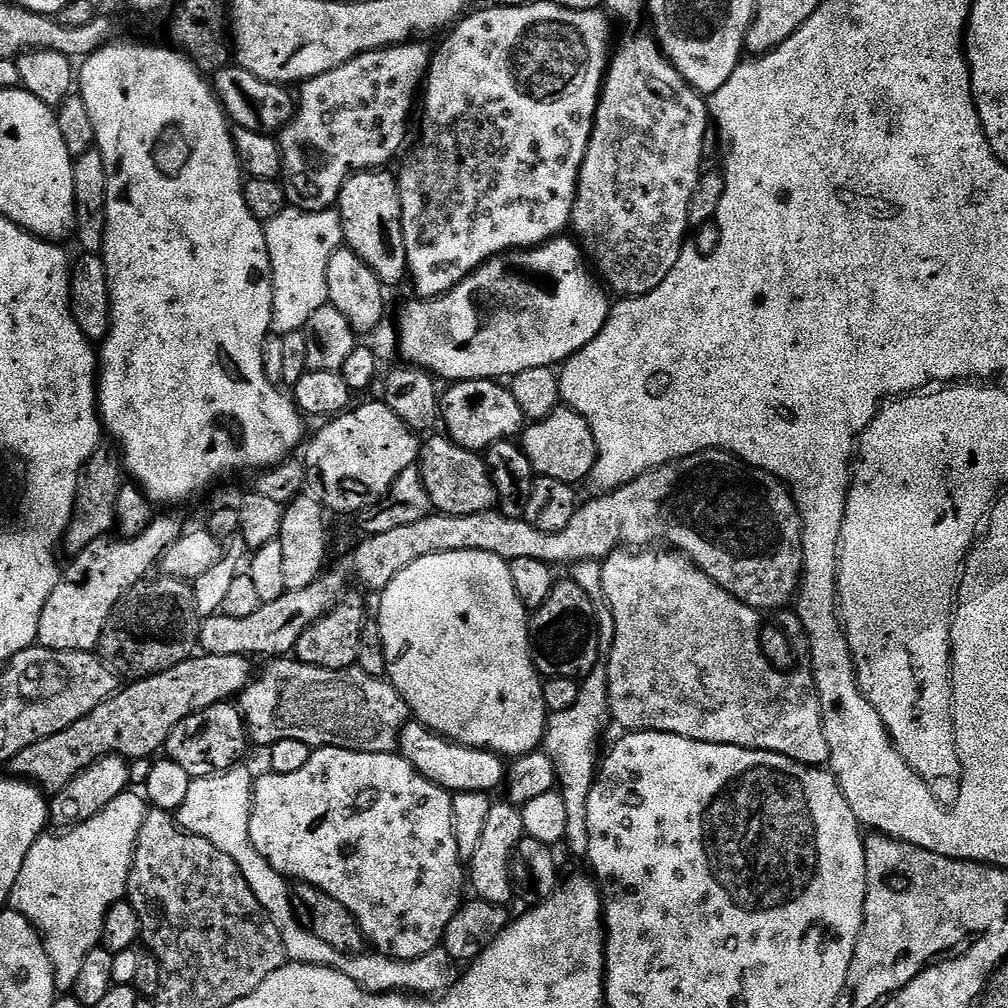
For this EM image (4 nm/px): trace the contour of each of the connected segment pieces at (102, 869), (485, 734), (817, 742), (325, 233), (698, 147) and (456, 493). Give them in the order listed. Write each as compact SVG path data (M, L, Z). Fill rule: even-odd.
M135 791L118 794L118 798L94 814L94 818L67 830L57 831L57 836L45 834L38 837L34 846L30 846L30 854L26 854L26 862L22 862L18 882L14 882L11 907L21 912L39 932L56 975L56 987L61 993L68 994L75 989L78 973L82 971L82 962L86 962L86 954L90 954L90 950L101 943L100 935L110 906L125 899L128 891L128 875L132 869L132 857L136 854L138 830L142 830L146 811L145 797Z
M462 550L461 552L447 552L446 554L430 554L430 558L418 558L406 570L397 574L387 586L384 587L380 600L380 637L384 643L384 662L386 676L390 683L396 687L398 694L408 703L409 713L421 724L431 728L447 740L465 744L468 748L484 748L487 752L494 752L501 758L515 758L525 756L528 752L535 752L544 743L547 730L548 707L544 705L544 686L542 677L536 671L532 662L530 641L528 639L529 609L518 598L514 584L510 579L508 561L498 558L489 552L478 550Z
M617 550L611 552L609 556L605 556L600 568L600 588L604 591L604 600L608 603L608 608L612 611L612 624L616 627L616 633L612 636L612 649L607 649L606 665L608 667L608 711L613 721L620 723L624 730L628 732L665 732L666 734L674 734L682 738L690 738L698 742L710 742L711 744L729 744L730 746L738 746L739 748L753 748L754 750L762 750L763 752L777 752L786 758L790 758L799 764L810 764L813 766L824 766L830 760L830 746L826 746L826 734L824 733L824 723L822 722L822 710L820 709L820 699L816 693L816 684L812 680L811 671L804 672L779 672L778 669L772 668L772 664L766 657L760 653L760 616L761 613L757 609L752 608L748 604L744 604L738 598L731 596L725 588L718 586L710 579L701 568L696 567L687 556L675 550Z
M285 207L278 218L264 224L266 250L272 267L272 323L271 331L279 337L304 329L310 322L310 314L328 303L326 266L330 266L330 254L344 244L344 231L339 211L299 212Z
M651 31L632 32L629 36L622 37L620 45L618 44L619 40L611 53L608 71L604 74L604 87L600 90L600 101L596 107L596 117L592 123L590 142L586 146L586 158L582 162L580 173L576 179L576 197L572 207L570 228L571 231L576 231L574 233L575 239L582 245L582 251L590 261L591 267L598 273L599 279L613 293L616 291L617 297L627 298L641 296L654 290L654 286L658 286L662 282L662 278L666 278L666 274L670 274L670 270L674 270L674 262L678 262L681 250L686 247L684 235L687 232L689 235L690 232L688 223L690 198L694 194L694 186L698 186L702 169L705 167L705 165L703 166L704 139L708 136L708 128L710 132L710 113L708 100L696 89L691 88L686 82L686 78L682 78L682 74L669 62L663 50L660 49L660 44Z
M429 435L429 440L423 441L418 457L422 486L426 486L426 494L430 496L433 509L451 516L493 511L498 501L483 455L458 446L447 435L439 435Z

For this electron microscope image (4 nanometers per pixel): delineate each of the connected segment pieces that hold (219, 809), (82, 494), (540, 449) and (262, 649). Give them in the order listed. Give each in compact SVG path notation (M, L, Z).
M244 766L231 768L219 776L195 778L192 780L186 800L178 809L178 823L184 831L214 842L214 846L218 846L222 854L230 854L230 858L234 858L238 870L242 870L242 878L250 882L250 890L254 890L254 896L262 902L272 920L280 927L288 960L293 964L317 964L338 970L346 974L346 978L354 978L354 982L358 982L358 986L362 986L367 992L407 990L412 994L439 993L449 983L450 957L443 947L435 948L425 956L413 960L394 960L390 956L381 956L372 950L345 955L316 938L305 928L296 914L289 881L281 876L278 870L274 870L274 866L270 866L270 862L266 862L262 854L258 854L254 842L250 840L253 787L254 776L251 776Z
M107 446L96 448L94 454L84 463L83 470L78 474L74 510L62 541L63 551L65 548L69 557L82 554L82 550L86 550L90 542L98 542L116 527L118 490L122 490L125 486L126 469L121 453L115 447L112 448L107 448Z
M561 406L555 408L551 414L541 420L531 421L521 431L518 437L518 443L524 456L528 460L528 467L536 476L545 476L554 478L563 484L579 485L579 480L587 481L591 477L594 462L596 461L596 443L590 430L590 426L584 418L573 408Z
M336 568L333 572L328 570L319 580L306 586L306 590L286 591L282 598L269 604L261 604L260 609L247 618L226 618L219 614L205 616L200 626L199 647L209 656L287 657L295 649L298 638L302 638L306 629L314 626L318 618L336 607L341 599L340 591L347 580L348 576L342 569Z

